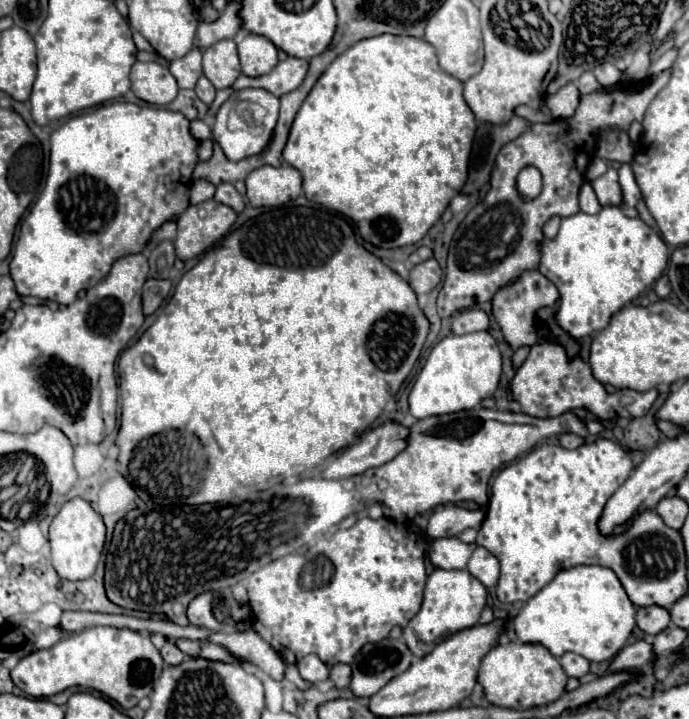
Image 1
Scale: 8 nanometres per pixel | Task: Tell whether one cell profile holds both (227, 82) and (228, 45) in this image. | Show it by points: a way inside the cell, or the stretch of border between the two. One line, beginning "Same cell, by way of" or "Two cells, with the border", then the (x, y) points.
Same cell, by way of (222, 63)

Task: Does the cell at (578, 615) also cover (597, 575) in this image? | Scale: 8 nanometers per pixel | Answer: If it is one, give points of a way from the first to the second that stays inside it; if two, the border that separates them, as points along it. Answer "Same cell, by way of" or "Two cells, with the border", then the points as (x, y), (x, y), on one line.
Same cell, by way of (589, 615)

